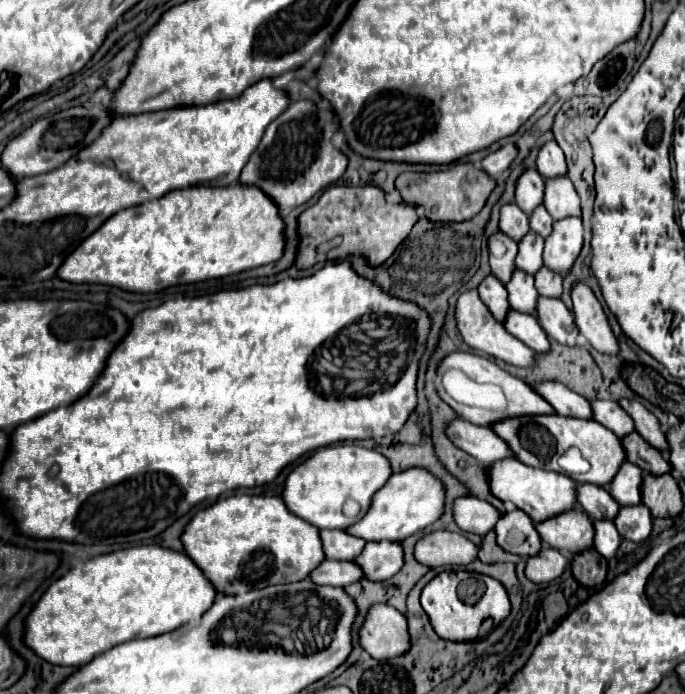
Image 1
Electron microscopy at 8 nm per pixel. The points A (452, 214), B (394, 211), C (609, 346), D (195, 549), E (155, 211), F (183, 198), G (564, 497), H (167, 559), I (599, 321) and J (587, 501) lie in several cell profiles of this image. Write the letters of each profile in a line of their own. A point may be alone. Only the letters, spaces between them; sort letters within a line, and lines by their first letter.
A
B
C I
D
E F
G
H
J

